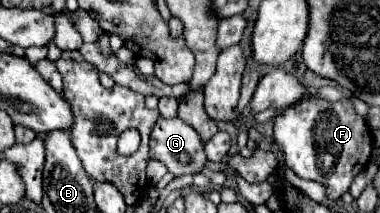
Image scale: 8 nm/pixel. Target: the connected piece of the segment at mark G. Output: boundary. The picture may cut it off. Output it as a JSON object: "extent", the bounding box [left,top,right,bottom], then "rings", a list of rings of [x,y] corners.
{"extent":[150,118,206,176],"rings":[[[160,118],[150,136],[150,156],[162,160],[174,176],[198,174],[206,168],[204,142],[180,118]]]}

